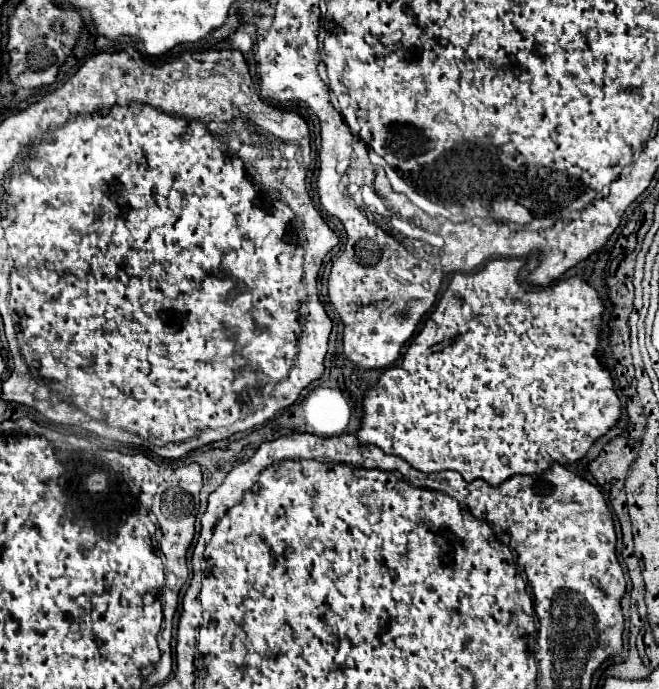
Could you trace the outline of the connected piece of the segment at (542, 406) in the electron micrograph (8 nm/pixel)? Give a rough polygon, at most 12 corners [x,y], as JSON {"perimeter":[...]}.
{"perimeter":[[449,273],[357,439],[501,485],[619,419],[581,277]]}

